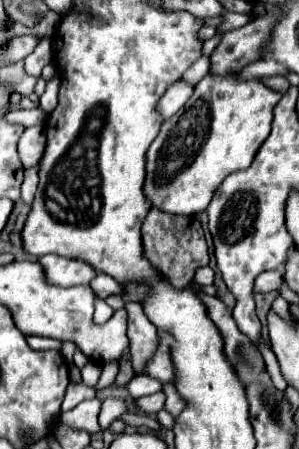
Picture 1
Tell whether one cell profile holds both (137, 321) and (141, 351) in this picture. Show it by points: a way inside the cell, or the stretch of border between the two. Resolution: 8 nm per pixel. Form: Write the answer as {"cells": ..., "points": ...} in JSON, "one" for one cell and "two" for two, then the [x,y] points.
{"cells":"one","points":[[148,335]]}

